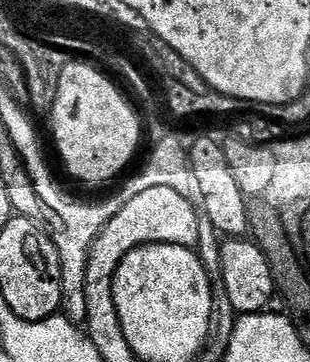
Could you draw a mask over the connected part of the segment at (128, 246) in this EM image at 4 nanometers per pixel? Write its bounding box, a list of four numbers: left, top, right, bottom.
[86,187,201,325]

